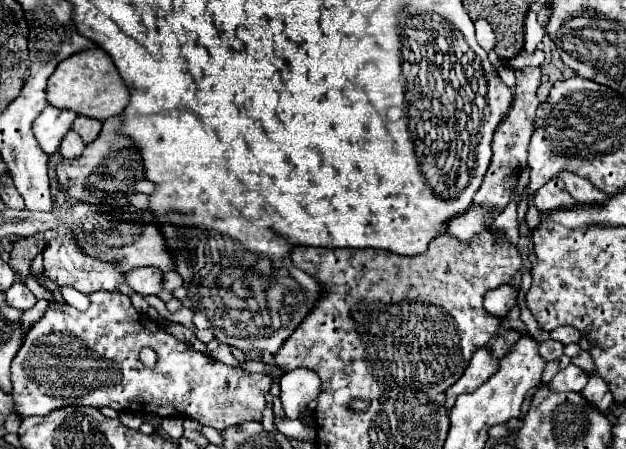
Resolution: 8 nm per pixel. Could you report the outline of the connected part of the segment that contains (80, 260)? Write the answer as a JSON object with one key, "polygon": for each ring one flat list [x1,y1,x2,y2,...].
{"polygon":[[72,233,54,237,46,249,44,249,44,265,46,265,46,273,48,277,56,283,56,285,68,285,78,289,80,293,96,293,96,291,118,291,118,285,124,285,124,271,118,271,120,267,116,267,116,263,104,263,100,259,92,259,88,257,82,247,76,243,76,237]]}

